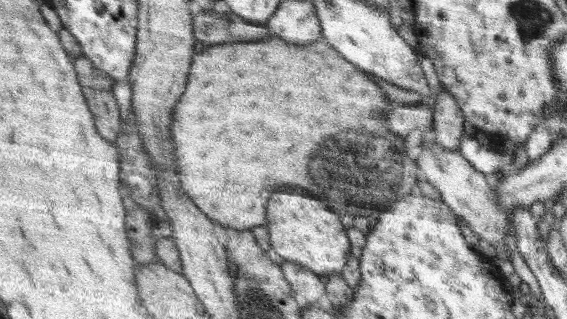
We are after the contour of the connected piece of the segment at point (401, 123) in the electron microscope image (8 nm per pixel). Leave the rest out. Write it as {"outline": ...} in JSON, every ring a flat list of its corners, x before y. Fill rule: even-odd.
{"outline":[[427,99,417,104,393,104,386,106,386,124,390,131,404,139,412,130,422,131,425,137,426,131,433,133,433,114,428,108]]}

